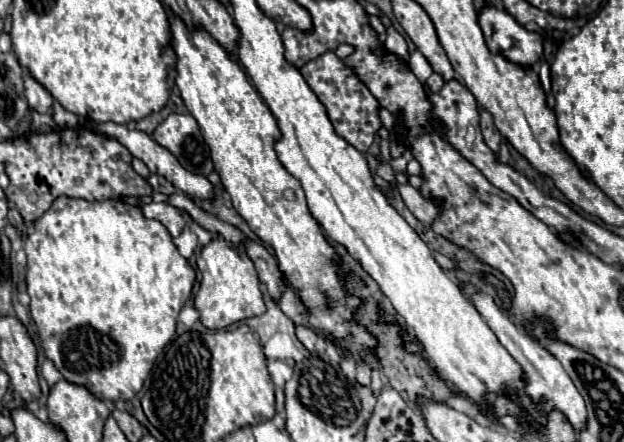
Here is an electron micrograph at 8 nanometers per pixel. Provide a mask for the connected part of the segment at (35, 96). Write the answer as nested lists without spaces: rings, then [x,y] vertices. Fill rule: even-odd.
[[[26,69],[22,73],[22,79],[24,79],[24,85],[26,85],[26,101],[28,101],[28,105],[32,109],[36,109],[38,113],[50,113],[54,97]]]

